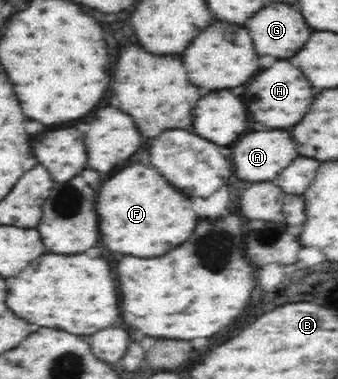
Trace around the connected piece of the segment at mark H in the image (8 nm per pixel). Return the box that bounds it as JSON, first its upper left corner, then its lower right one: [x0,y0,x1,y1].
[244,61,314,129]

